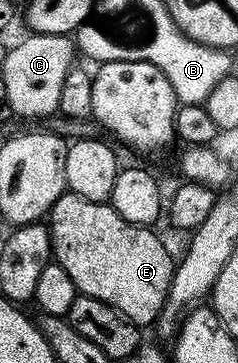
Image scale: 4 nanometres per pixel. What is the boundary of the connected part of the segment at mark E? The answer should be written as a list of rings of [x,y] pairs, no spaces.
[[[68,191],[49,210],[47,224],[56,264],[61,265],[67,275],[71,275],[71,283],[75,283],[78,294],[94,297],[115,307],[138,327],[152,326],[156,322],[169,294],[175,257],[169,254],[168,247],[153,234],[152,228],[127,223],[127,219],[123,219],[123,215],[119,215],[119,211],[115,211],[112,205],[104,201],[83,199]]]

